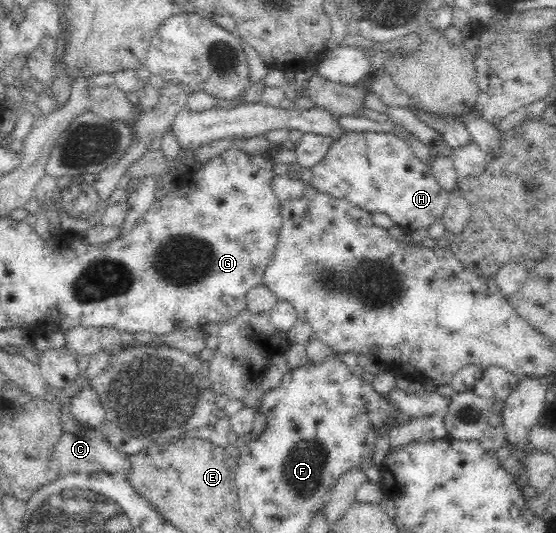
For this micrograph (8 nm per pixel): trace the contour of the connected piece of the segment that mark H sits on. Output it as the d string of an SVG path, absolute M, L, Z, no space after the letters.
M344 132L326 157L311 168L302 167L301 179L318 191L348 200L369 211L385 213L405 232L428 229L441 222L449 192L435 178L429 164L418 158L404 134L394 132Z

